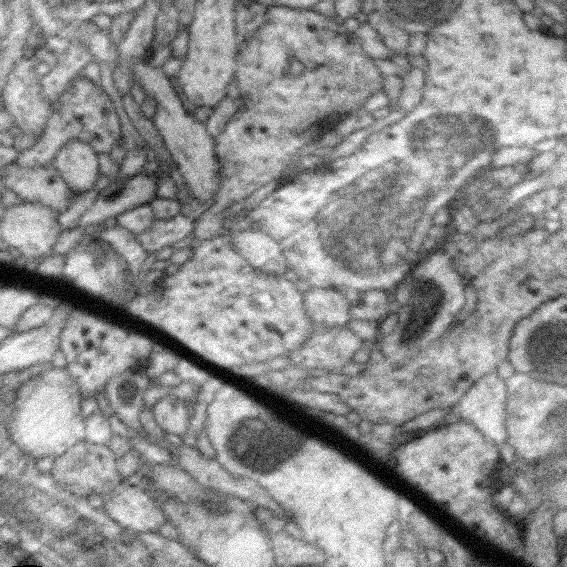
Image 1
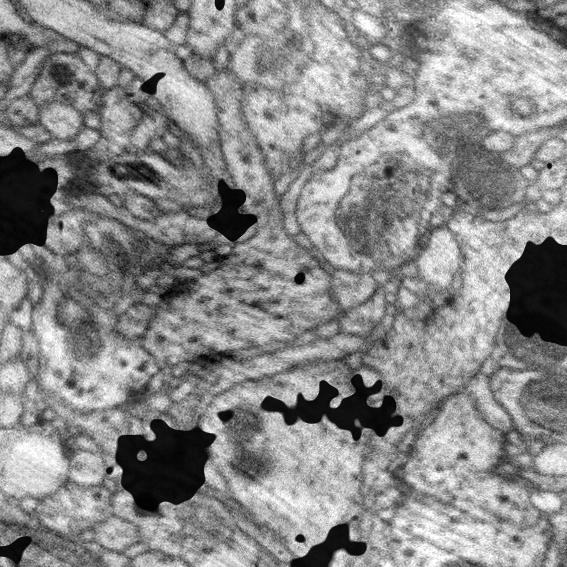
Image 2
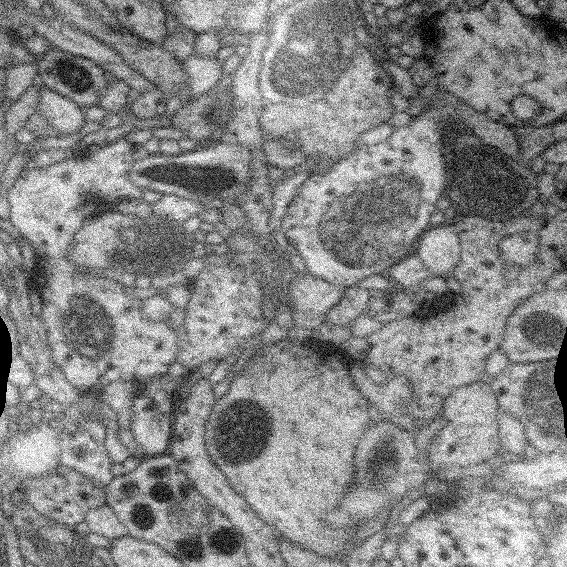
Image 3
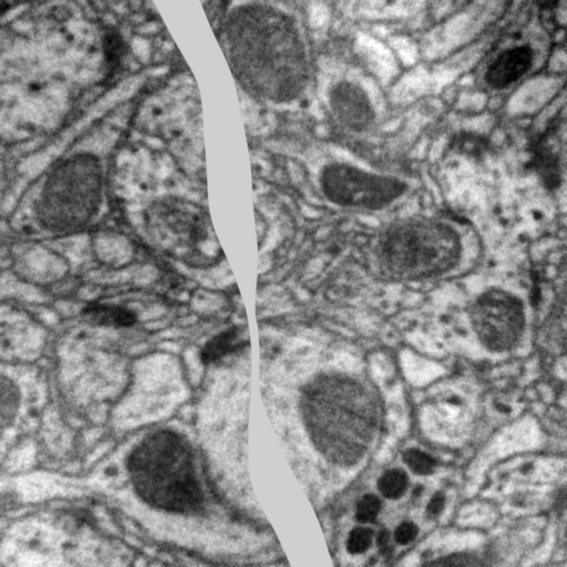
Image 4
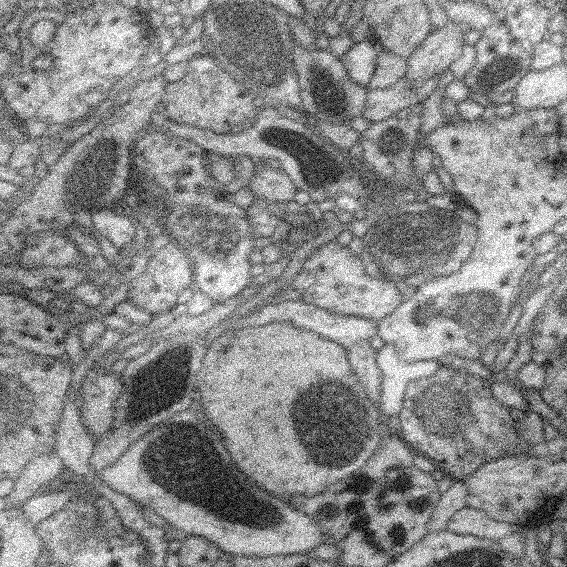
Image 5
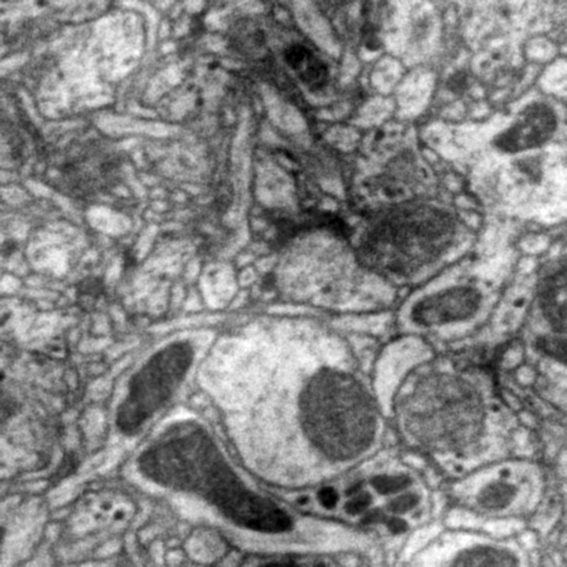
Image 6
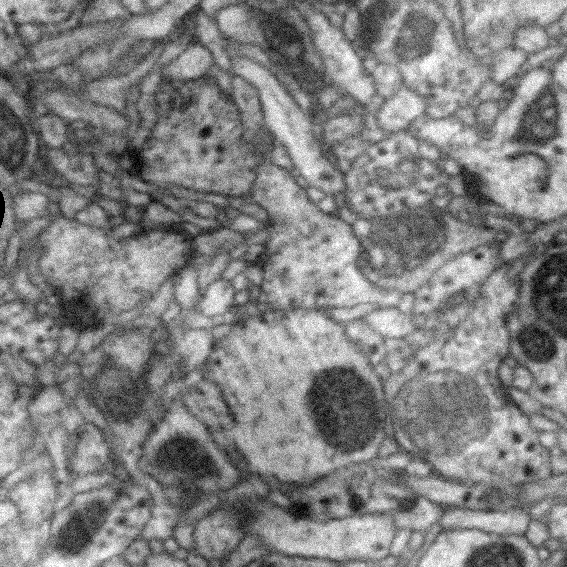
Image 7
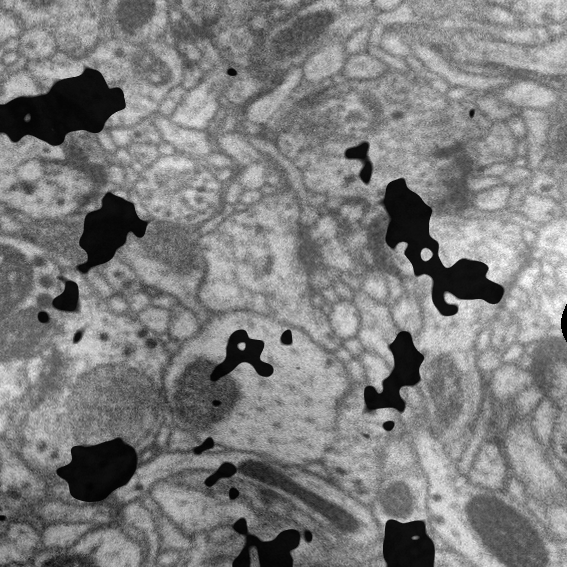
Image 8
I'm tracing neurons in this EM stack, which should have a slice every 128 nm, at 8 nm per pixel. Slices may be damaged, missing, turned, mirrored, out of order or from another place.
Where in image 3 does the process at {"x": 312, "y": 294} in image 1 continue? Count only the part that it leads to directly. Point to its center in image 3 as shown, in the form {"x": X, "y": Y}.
{"x": 312, "y": 298}

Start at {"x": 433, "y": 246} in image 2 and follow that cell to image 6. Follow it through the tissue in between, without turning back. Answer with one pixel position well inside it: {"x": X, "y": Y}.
{"x": 99, "y": 218}

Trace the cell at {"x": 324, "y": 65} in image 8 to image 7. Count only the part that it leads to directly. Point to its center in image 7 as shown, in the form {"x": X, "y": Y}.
{"x": 292, "y": 126}

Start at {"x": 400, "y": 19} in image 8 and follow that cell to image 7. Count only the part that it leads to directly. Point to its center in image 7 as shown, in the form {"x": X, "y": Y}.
{"x": 245, "y": 99}

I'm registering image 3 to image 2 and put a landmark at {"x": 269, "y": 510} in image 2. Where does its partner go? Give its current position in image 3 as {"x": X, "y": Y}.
{"x": 271, "y": 512}

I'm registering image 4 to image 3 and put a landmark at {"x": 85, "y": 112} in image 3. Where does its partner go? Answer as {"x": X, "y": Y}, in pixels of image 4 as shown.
{"x": 488, "y": 109}

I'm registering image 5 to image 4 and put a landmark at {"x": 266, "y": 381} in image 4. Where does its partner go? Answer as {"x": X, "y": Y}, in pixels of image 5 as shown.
{"x": 263, "y": 391}

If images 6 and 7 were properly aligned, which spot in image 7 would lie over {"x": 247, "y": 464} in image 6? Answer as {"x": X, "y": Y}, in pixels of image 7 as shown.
{"x": 247, "y": 464}

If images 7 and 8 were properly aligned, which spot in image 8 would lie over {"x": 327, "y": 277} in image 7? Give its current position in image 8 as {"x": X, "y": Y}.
{"x": 234, "y": 282}

